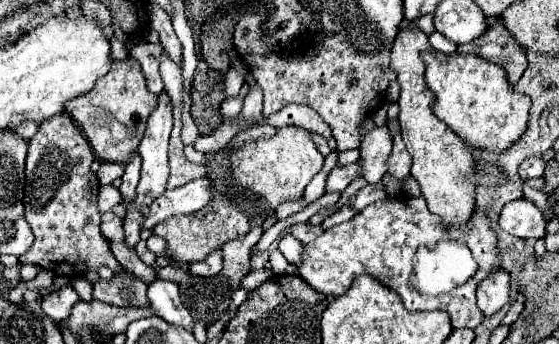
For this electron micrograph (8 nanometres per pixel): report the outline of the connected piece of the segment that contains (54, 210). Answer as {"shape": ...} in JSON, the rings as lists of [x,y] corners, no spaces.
{"shape":[[[58,114],[52,120],[42,122],[42,132],[30,140],[28,156],[26,156],[26,186],[24,186],[24,208],[26,220],[34,232],[34,244],[22,254],[20,262],[30,262],[52,270],[56,276],[80,278],[86,270],[98,270],[100,266],[108,266],[112,272],[120,270],[118,260],[112,256],[108,248],[108,240],[100,234],[100,214],[96,208],[98,196],[98,178],[90,172],[90,164],[94,162],[94,152],[82,136],[80,128],[75,125],[68,114]]]}

